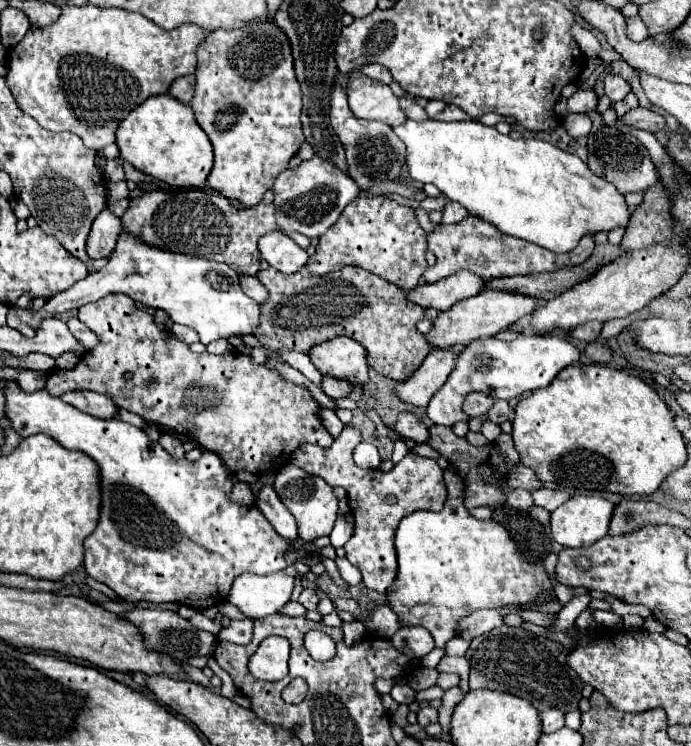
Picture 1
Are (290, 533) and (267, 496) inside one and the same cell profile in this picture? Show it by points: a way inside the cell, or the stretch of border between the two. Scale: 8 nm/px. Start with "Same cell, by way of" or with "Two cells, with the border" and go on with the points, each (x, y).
Same cell, by way of (282, 516)

